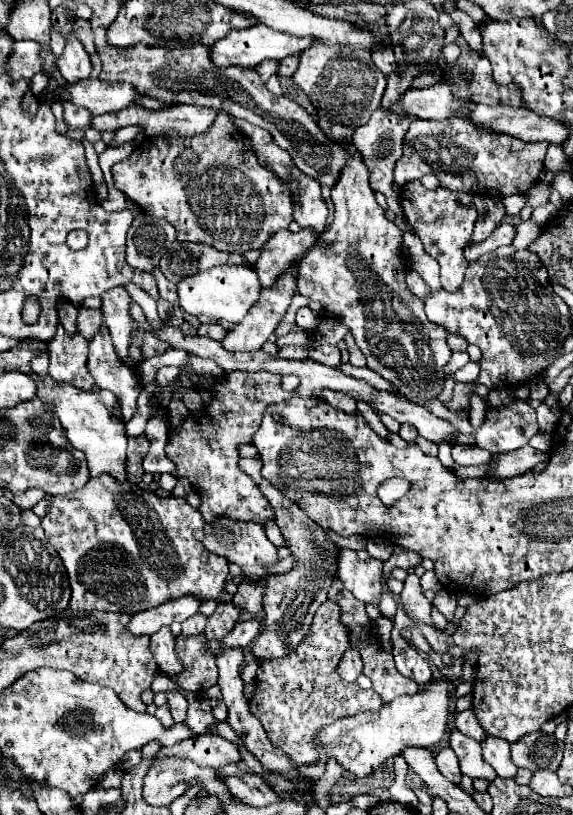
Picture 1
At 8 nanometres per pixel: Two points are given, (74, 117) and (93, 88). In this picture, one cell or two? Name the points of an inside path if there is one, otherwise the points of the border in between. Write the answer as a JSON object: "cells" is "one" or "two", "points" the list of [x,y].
{"cells":"two","points":[[63,102],[70,102],[76,104],[78,107],[83,107],[84,109],[86,109],[86,111],[89,111],[91,112],[91,114],[94,115]]}

